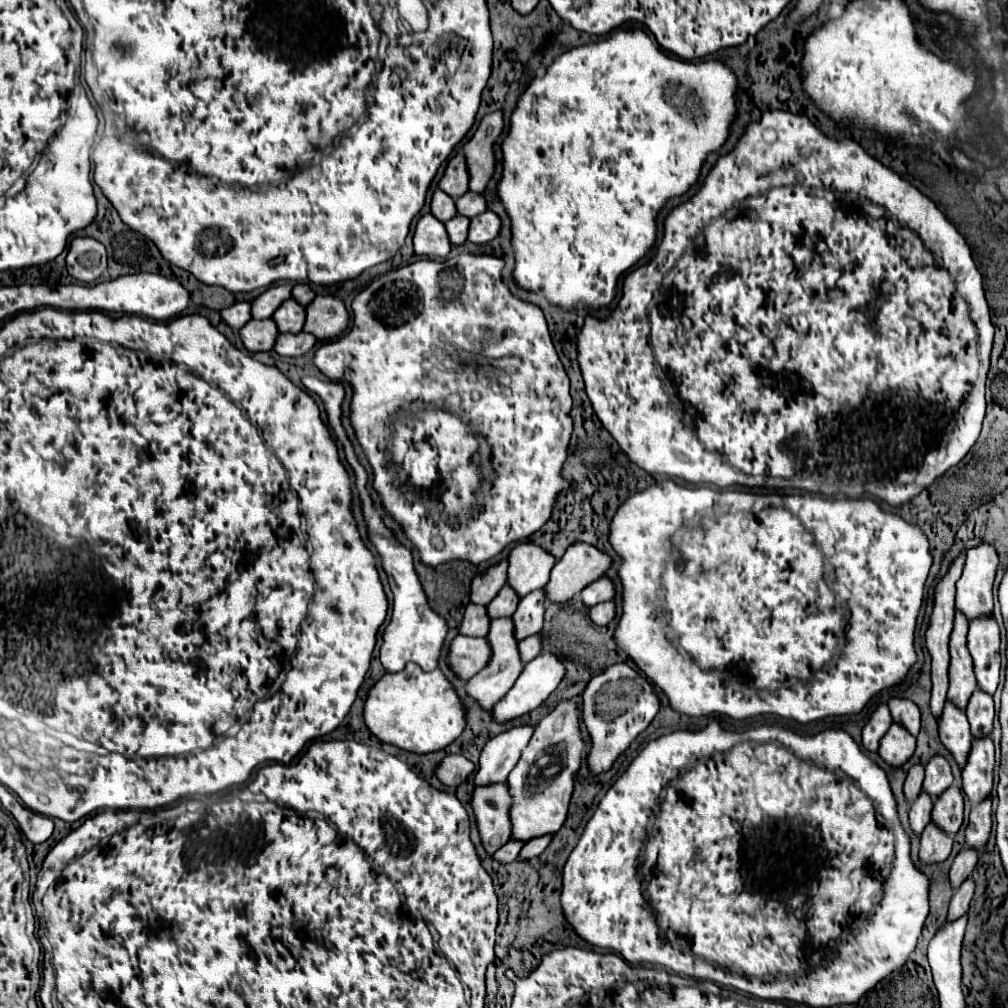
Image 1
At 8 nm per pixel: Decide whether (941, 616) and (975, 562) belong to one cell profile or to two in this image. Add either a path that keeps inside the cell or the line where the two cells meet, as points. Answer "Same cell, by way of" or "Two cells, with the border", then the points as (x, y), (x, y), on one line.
Two cells, with the border (957, 612), (955, 610), (955, 594), (957, 591), (956, 583), (958, 582), (958, 579), (960, 579), (963, 571), (963, 566), (966, 560), (966, 553)

